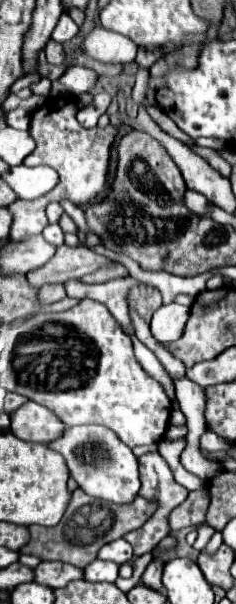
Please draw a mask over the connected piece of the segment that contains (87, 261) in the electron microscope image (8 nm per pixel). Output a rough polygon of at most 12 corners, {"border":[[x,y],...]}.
{"border":[[59,247],[47,265],[27,273],[37,289],[95,273],[111,263],[87,247]]}

